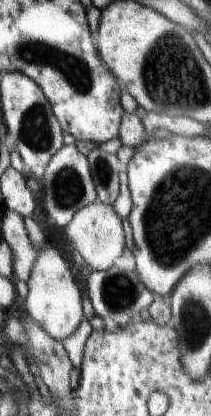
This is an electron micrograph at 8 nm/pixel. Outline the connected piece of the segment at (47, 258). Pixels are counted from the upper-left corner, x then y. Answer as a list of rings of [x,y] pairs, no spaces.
[[[47,242],[39,250],[29,280],[26,282],[28,293],[24,312],[48,332],[49,336],[62,342],[85,318],[81,307],[82,292],[75,283],[75,274],[69,271],[69,264],[52,244]]]

